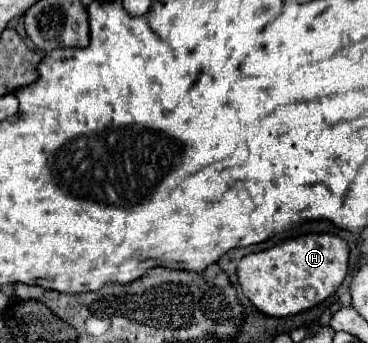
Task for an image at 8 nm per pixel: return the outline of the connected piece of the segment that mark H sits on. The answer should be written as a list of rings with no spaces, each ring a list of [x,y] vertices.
[[[303,235],[287,239],[271,249],[251,253],[237,265],[241,291],[269,317],[289,317],[327,300],[347,275],[349,247],[337,235]]]

